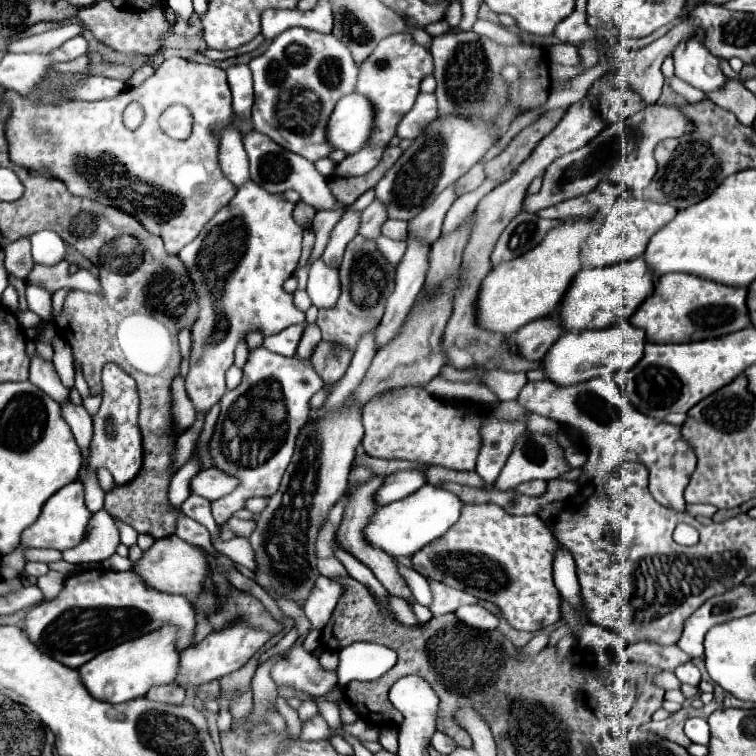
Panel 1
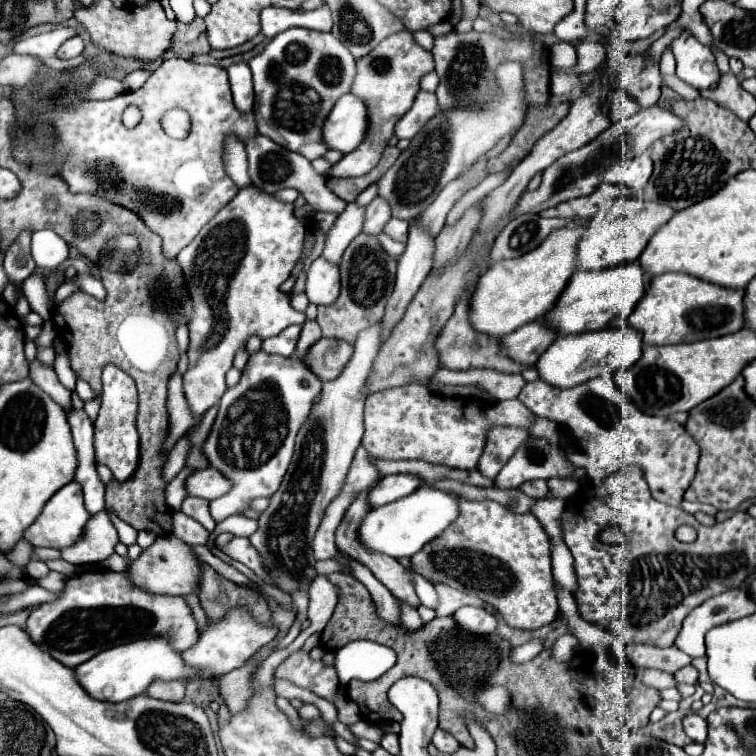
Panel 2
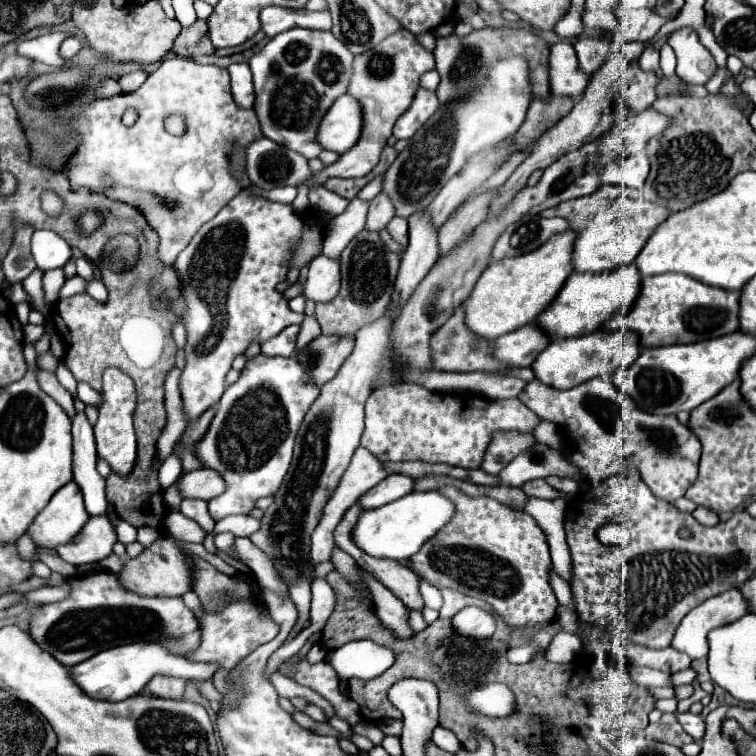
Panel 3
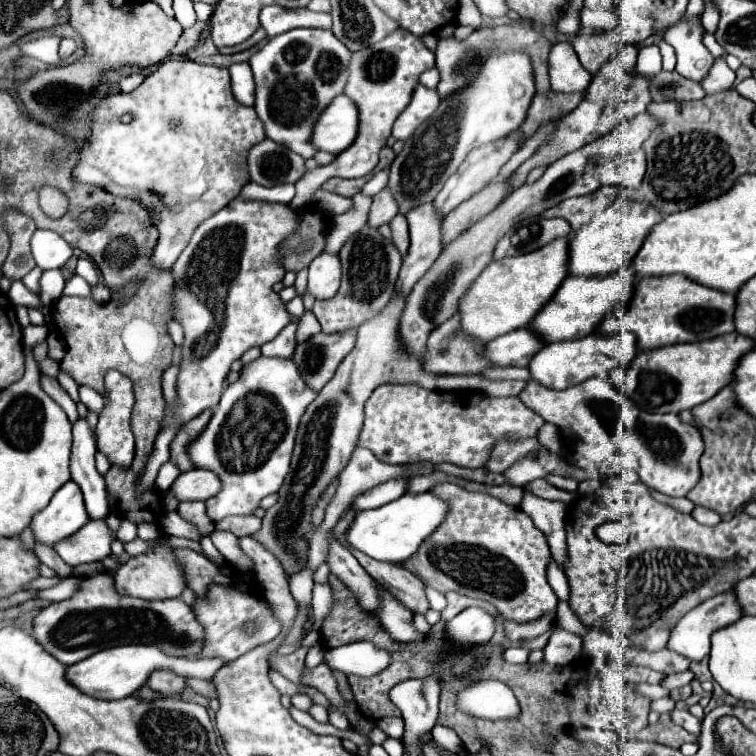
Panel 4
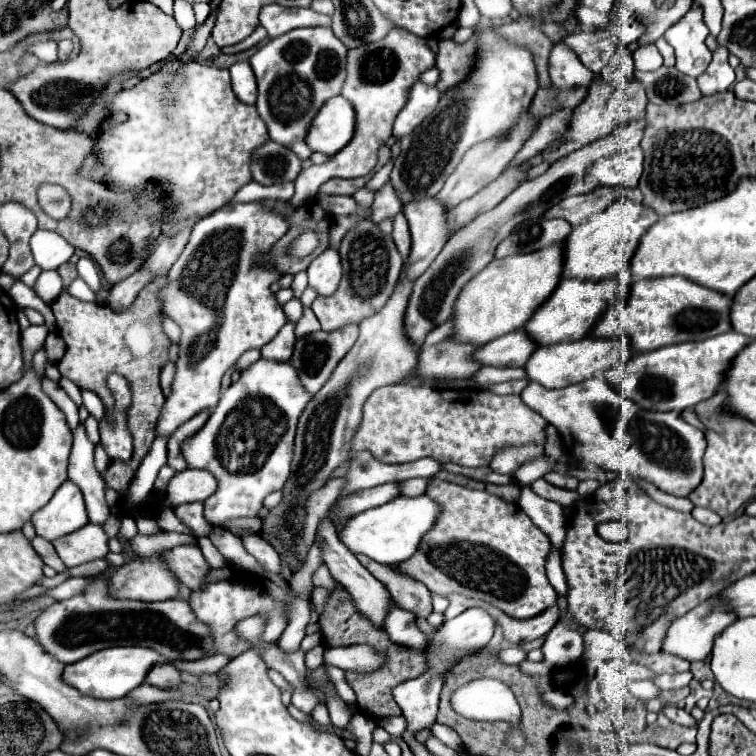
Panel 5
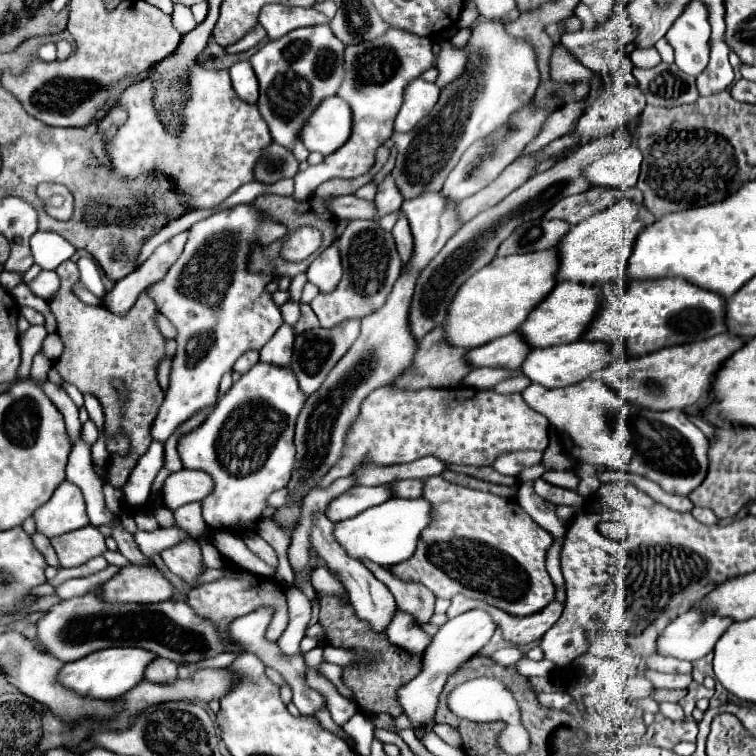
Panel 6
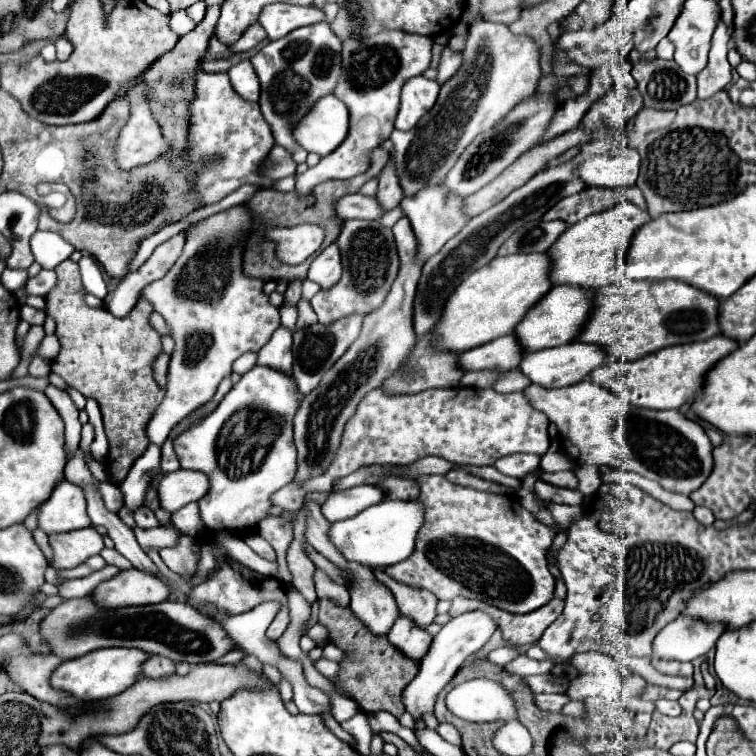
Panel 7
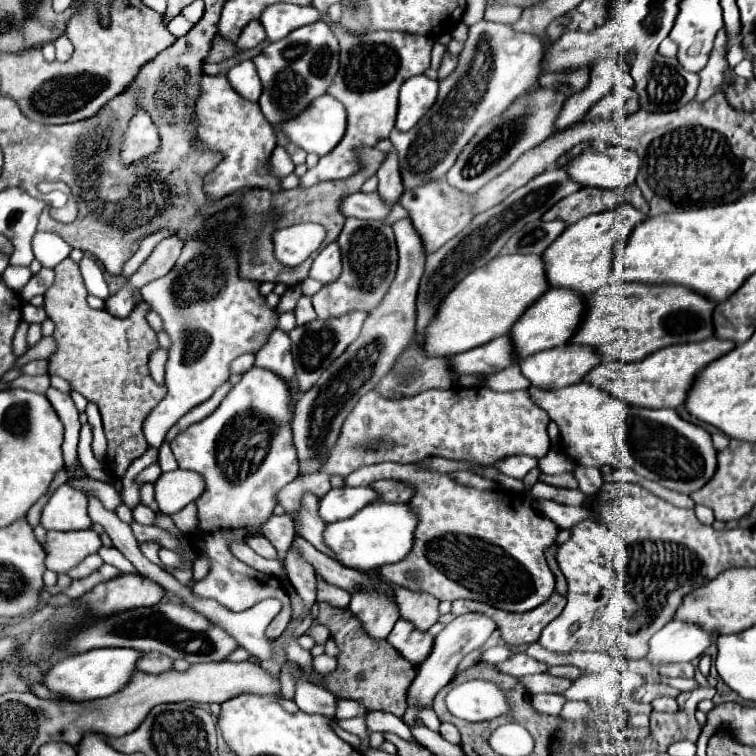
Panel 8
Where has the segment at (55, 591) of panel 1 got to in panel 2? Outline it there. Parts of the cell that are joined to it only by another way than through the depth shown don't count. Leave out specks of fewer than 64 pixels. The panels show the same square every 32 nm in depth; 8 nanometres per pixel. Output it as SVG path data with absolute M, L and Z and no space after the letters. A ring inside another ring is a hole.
M50 571L46 577L38 580L38 585L50 592L60 592L65 586L65 578L56 571Z

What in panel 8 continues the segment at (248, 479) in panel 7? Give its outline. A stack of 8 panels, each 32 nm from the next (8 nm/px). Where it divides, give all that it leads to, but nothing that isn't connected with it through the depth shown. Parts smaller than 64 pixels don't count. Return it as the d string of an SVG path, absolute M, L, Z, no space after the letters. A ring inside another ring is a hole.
M254 366L252 370L242 374L242 380L236 386L232 386L228 396L222 400L222 404L208 418L188 426L184 432L180 432L172 440L172 452L174 452L180 468L200 472L206 480L204 496L200 496L200 500L196 500L200 528L198 528L194 542L204 554L208 554L212 568L204 580L196 582L192 586L192 592L198 598L216 600L220 606L224 606L232 612L248 610L266 598L278 598L282 602L282 610L270 622L270 626L266 630L266 636L270 640L280 638L282 632L288 628L288 622L290 622L288 594L278 578L256 572L254 568L250 568L244 562L240 562L238 558L234 558L228 544L242 542L250 534L260 534L262 522L268 520L268 516L272 516L272 510L276 506L276 498L274 498L276 492L298 476L298 460L296 460L296 448L292 444L292 428L290 428L292 412L294 412L292 390L290 390L288 382L274 372L268 372L266 368Z

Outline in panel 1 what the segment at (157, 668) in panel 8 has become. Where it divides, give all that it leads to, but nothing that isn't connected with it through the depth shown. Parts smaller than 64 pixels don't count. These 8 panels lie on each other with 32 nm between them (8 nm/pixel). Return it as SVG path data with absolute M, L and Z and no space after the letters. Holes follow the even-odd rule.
M166 684L162 688L152 688L152 692L148 692L148 698L154 702L164 702L164 704L182 704L184 690L178 684Z

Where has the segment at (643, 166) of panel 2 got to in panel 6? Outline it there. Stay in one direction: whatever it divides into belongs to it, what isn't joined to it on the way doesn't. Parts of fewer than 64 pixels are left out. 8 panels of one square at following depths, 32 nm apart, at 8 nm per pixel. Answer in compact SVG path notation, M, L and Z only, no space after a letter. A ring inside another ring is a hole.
M614 150L592 162L584 176L596 186L612 186L612 188L632 188L640 176L642 154L622 154L624 150Z

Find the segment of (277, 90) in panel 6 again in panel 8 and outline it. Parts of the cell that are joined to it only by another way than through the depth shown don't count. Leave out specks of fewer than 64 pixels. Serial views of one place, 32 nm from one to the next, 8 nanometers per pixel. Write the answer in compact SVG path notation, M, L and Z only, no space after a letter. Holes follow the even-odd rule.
M320 20L316 24L292 30L286 38L278 42L270 42L258 56L252 58L252 62L262 80L262 96L258 102L262 108L262 114L274 126L278 144L288 150L294 164L304 164L306 152L294 146L286 138L280 124L296 118L300 112L304 112L312 104L314 98L326 94L326 90L332 86L334 78L338 76L338 68L340 68L338 38L332 34L330 26Z

